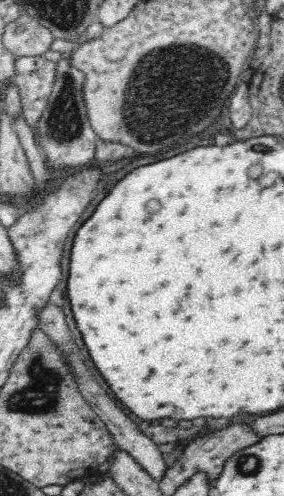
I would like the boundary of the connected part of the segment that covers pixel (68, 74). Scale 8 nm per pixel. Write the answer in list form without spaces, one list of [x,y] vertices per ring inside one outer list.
[[[74,51],[62,53],[60,60],[55,62],[54,86],[36,132],[39,149],[46,155],[44,159],[54,170],[81,167],[83,164],[95,162],[93,156],[99,140],[89,123],[82,92],[86,73],[72,63],[72,52]]]

